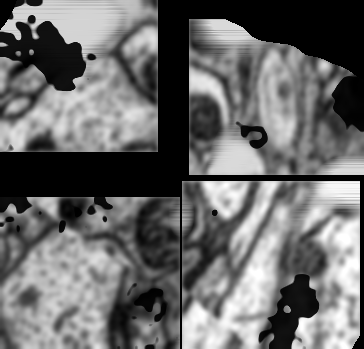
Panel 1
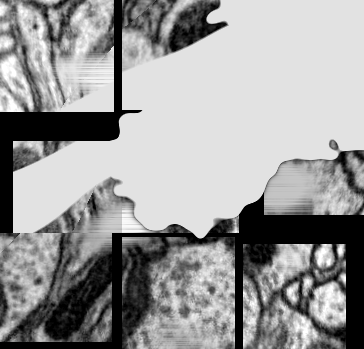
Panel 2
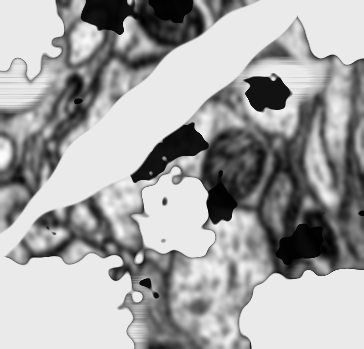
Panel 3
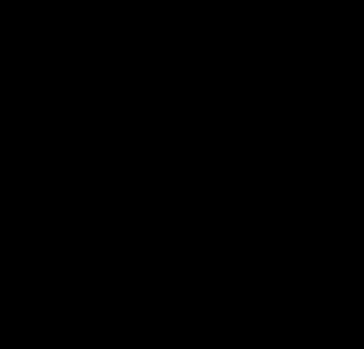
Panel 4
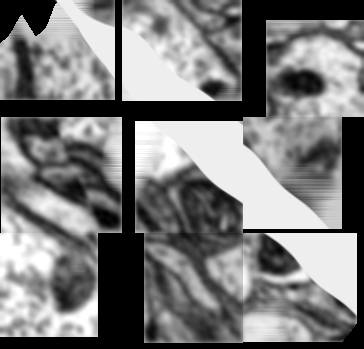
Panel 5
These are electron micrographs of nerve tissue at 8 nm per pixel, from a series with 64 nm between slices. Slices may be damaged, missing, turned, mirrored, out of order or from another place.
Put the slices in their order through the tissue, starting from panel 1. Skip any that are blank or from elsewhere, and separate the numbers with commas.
1, 5, 3, 2

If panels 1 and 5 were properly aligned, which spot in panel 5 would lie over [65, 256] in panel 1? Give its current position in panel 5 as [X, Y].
[193, 65]

